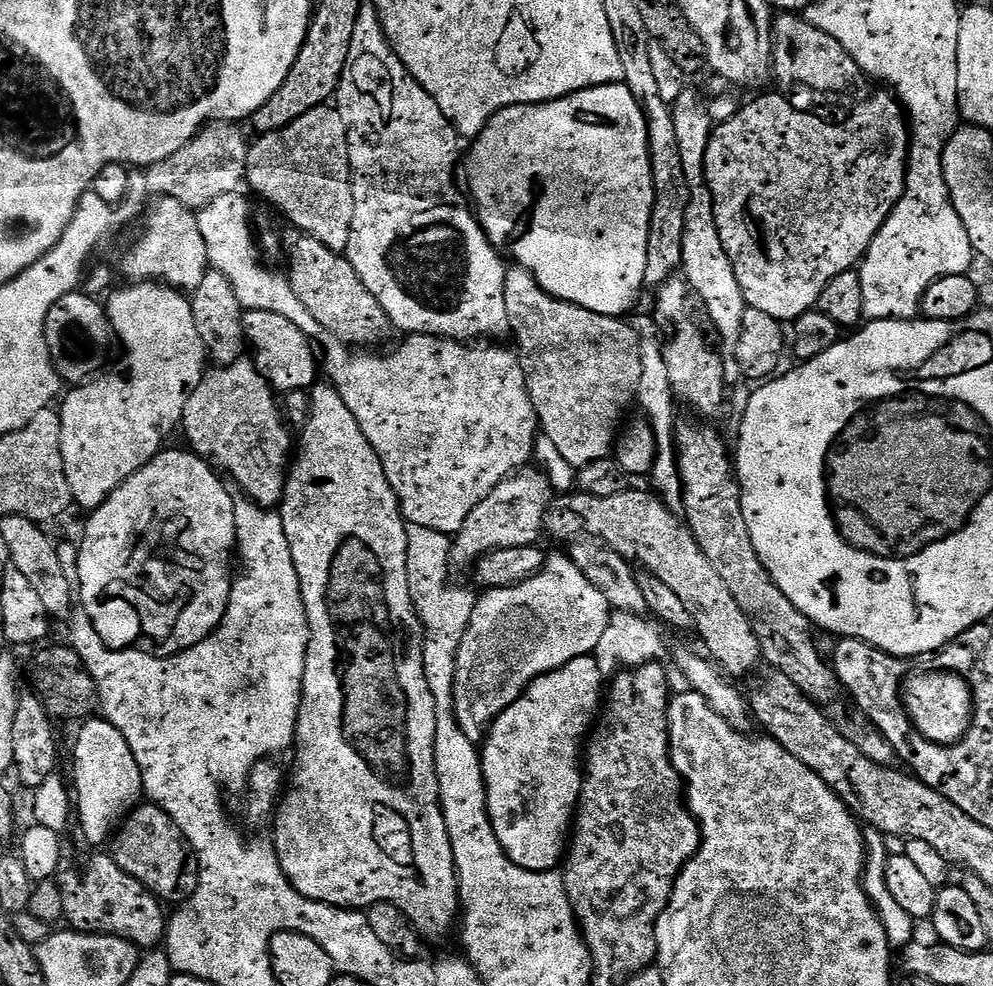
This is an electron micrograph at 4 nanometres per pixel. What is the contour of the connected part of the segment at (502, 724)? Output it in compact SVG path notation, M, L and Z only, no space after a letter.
M595 655L579 656L574 662L566 662L566 666L537 678L486 733L482 759L494 834L510 859L526 870L550 872L565 859L580 792L584 789L586 768L582 763L582 745L593 727L594 717L601 711L605 692L606 672L599 668Z

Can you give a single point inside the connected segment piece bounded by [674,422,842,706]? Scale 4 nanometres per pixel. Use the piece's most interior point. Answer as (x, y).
(712, 501)

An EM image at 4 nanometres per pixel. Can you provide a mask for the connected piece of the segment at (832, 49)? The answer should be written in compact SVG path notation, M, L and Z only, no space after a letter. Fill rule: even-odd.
M800 14L775 17L772 26L772 71L775 83L785 84L788 88L801 84L812 92L848 92L862 80L858 62L846 54L845 48Z

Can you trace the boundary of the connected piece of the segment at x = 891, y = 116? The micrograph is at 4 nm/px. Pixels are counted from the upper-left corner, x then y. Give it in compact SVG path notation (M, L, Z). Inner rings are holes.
M880 90L869 100L864 100L852 112L852 117L845 124L831 124L812 112L803 112L795 108L784 96L760 96L740 106L737 113L728 121L717 123L712 129L712 137L706 152L704 177L708 179L710 194L714 202L714 218L718 226L718 234L722 238L722 246L733 263L734 274L738 285L742 288L747 307L762 310L781 322L794 322L802 314L813 311L820 303L822 290L838 274L851 272L863 261L868 252L870 242L878 234L878 230L886 222L894 206L902 198L904 183L908 177L908 146L910 143L910 125L906 113L897 97L891 91Z

